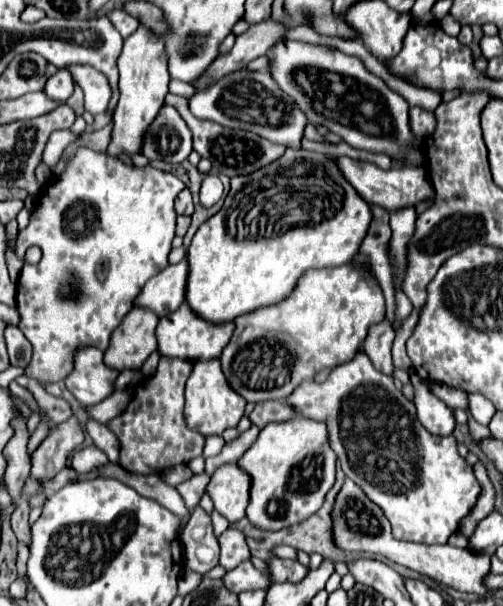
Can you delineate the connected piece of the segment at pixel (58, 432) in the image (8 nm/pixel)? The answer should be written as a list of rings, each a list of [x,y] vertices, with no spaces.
[[[74,416],[58,424],[32,452],[30,476],[38,482],[46,482],[54,478],[66,466],[70,450],[82,444],[82,440],[84,440],[84,432]]]

